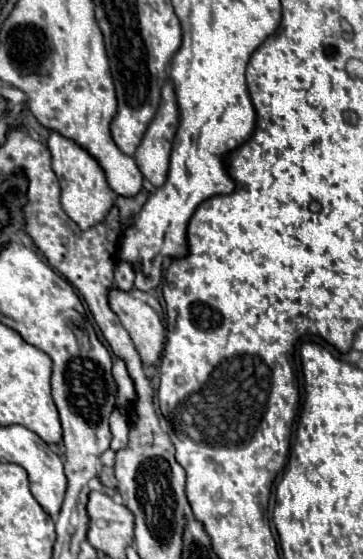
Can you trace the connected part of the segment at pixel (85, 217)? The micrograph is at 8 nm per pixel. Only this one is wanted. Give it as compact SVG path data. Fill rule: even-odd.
M51 132L49 136L49 152L51 152L51 168L55 172L55 176L59 178L61 184L61 206L65 210L65 214L81 228L81 230L89 230L95 224L103 222L107 218L107 212L113 208L113 200L115 194L113 190L107 186L105 174L99 168L97 160L91 158L83 148L79 148L75 142L63 138L57 132Z

